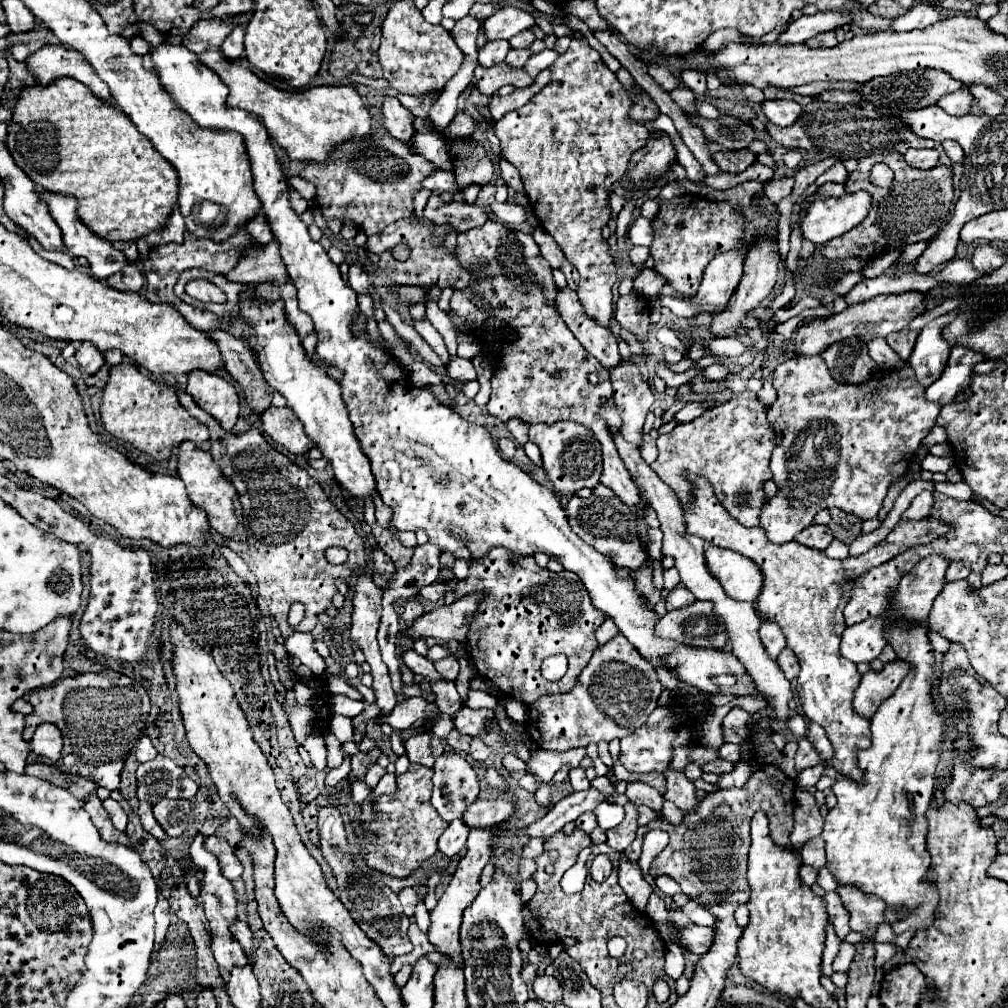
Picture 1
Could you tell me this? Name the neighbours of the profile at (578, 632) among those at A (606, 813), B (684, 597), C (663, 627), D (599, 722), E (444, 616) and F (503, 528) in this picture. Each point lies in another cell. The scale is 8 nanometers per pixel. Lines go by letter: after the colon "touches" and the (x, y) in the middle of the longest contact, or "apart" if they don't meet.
A: apart
B: apart
C: apart
D: touches (574, 682)
E: touches (474, 612)
F: touches (586, 591)

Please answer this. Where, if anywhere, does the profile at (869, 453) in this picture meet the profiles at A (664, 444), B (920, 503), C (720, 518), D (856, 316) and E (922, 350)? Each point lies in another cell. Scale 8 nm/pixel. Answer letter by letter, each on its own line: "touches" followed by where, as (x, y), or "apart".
A: touches (775, 445)
B: apart
C: touches (770, 540)
D: touches (806, 354)
E: touches (917, 377)

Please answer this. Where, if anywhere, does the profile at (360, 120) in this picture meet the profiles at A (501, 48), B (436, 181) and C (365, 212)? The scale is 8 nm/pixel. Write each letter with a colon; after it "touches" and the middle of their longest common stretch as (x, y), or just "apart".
A: apart
B: apart
C: touches (336, 146)

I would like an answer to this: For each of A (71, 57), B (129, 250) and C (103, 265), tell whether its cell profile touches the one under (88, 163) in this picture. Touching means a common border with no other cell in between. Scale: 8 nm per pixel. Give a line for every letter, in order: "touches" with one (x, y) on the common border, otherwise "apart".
A: touches (80, 83)
B: touches (124, 240)
C: touches (77, 215)

